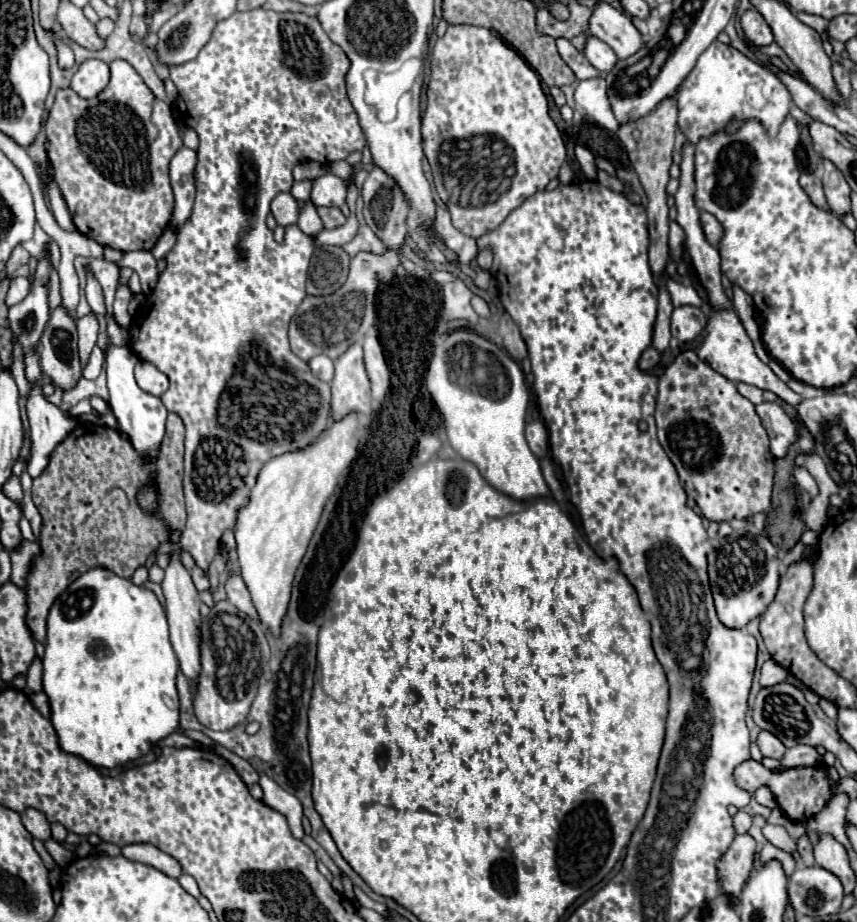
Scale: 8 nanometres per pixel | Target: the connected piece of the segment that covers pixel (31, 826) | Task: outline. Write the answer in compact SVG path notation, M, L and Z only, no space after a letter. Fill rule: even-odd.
M26 809L22 815L22 825L28 829L28 833L40 841L46 841L50 839L50 823L46 819L44 813L36 811L36 809Z

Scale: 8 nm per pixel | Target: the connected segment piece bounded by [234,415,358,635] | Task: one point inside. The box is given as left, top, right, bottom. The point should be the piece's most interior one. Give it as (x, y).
(273, 530)

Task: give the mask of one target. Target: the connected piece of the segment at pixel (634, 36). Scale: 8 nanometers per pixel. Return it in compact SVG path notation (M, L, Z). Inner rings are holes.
M606 3L594 7L590 19L590 35L608 43L618 59L626 59L644 47L644 37L632 25L630 17Z

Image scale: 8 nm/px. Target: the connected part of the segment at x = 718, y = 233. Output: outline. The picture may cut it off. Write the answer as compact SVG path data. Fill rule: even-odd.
M702 213L702 227L704 227L704 235L706 235L706 239L710 241L710 245L714 245L714 247L718 247L718 243L720 243L720 239L724 237L724 229L722 229L722 225L720 225L720 221L714 217L714 215L710 215L710 213Z

